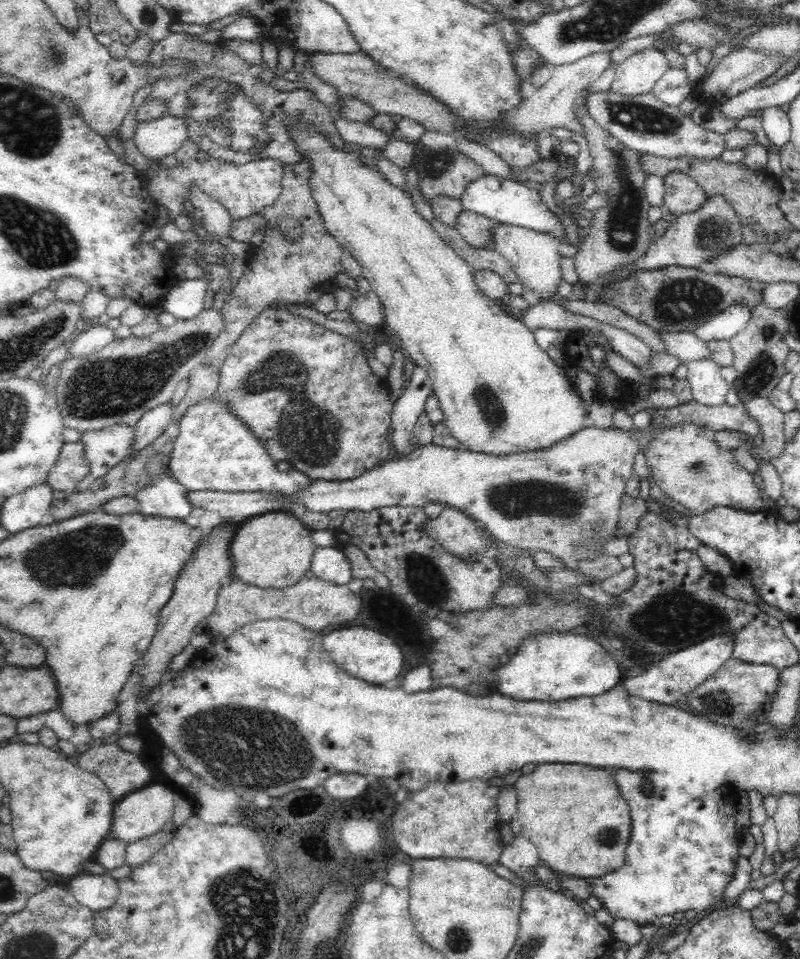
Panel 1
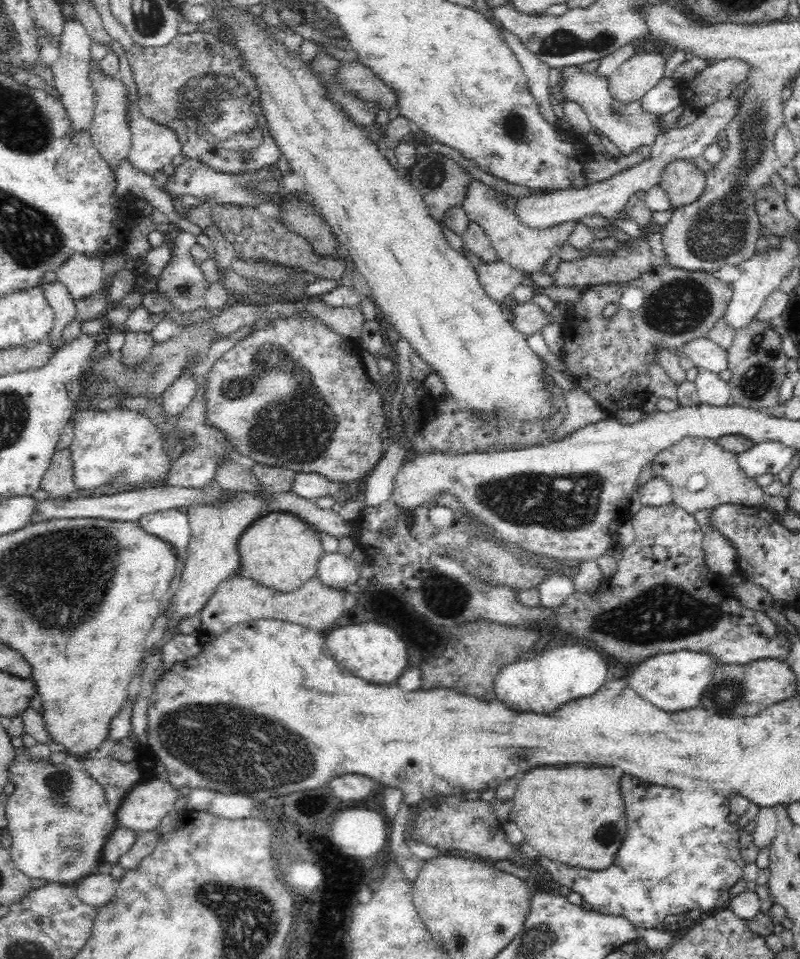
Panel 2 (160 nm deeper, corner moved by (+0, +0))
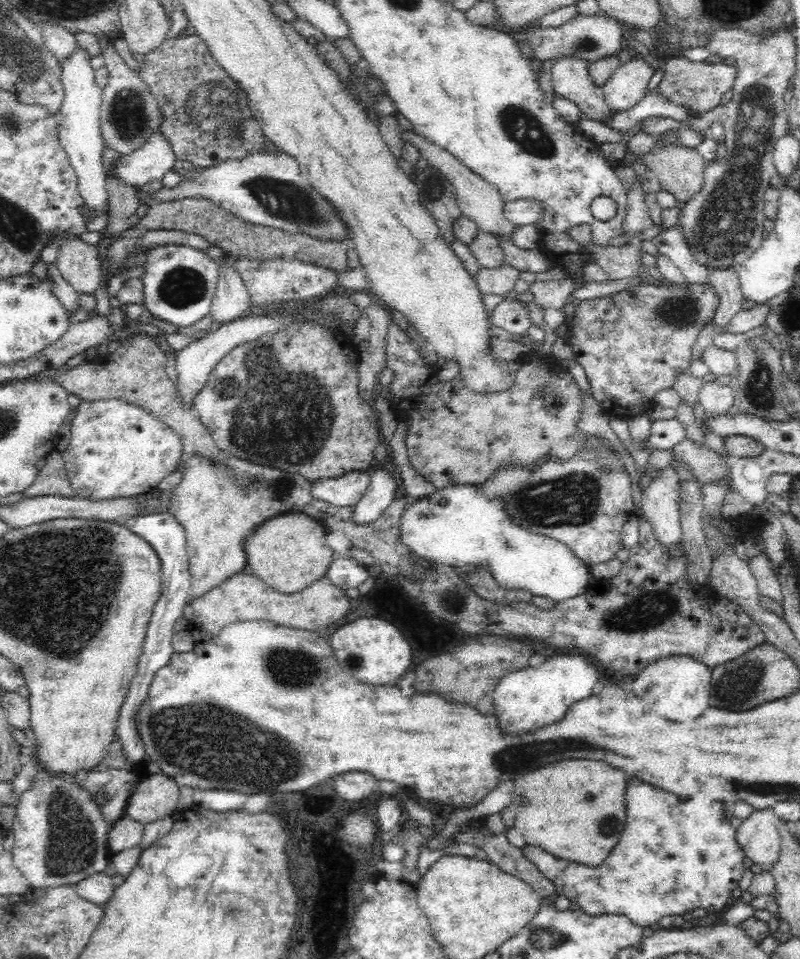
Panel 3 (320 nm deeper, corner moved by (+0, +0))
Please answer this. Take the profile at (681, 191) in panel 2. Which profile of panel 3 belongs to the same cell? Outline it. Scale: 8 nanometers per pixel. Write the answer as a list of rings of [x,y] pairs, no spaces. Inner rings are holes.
[[[672,128],[672,130],[666,130],[664,134],[660,134],[655,138],[650,152],[644,154],[644,156],[636,156],[630,150],[623,149],[620,160],[630,167],[635,163],[644,165],[644,168],[649,170],[649,175],[660,181],[661,190],[671,192],[676,196],[678,202],[683,204],[689,201],[697,192],[700,192],[707,162],[696,148],[688,148],[679,142],[679,138],[677,138],[679,132],[680,128]]]

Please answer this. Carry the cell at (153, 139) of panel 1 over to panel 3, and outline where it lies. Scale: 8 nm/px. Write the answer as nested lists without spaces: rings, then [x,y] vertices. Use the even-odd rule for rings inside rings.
[[[154,133],[144,146],[115,160],[110,175],[136,189],[153,180],[160,180],[168,170],[179,164],[162,133]]]

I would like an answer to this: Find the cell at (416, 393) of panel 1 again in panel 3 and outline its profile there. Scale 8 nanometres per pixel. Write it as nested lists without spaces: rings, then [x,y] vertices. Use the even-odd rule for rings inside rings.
[[[387,461],[370,471],[370,485],[362,498],[354,505],[351,520],[354,525],[364,526],[378,520],[378,517],[388,508],[394,500],[396,480],[394,480],[393,467]]]

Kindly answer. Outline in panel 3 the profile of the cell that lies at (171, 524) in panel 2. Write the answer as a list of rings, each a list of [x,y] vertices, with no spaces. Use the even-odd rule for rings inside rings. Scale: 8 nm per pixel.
[[[163,508],[155,511],[147,511],[146,515],[128,517],[125,527],[130,529],[132,533],[142,537],[145,542],[150,544],[154,553],[160,559],[160,578],[162,581],[162,592],[153,608],[152,616],[147,626],[146,638],[143,644],[143,653],[140,655],[137,666],[136,676],[131,680],[130,687],[124,699],[122,708],[119,712],[118,726],[115,728],[115,738],[121,744],[122,753],[125,756],[128,767],[136,768],[140,762],[147,761],[144,743],[138,737],[136,731],[136,710],[140,708],[140,704],[144,704],[147,698],[148,686],[156,674],[158,668],[162,668],[170,656],[172,656],[173,646],[171,640],[176,633],[173,629],[176,620],[183,615],[184,604],[187,602],[189,588],[191,587],[191,578],[189,575],[189,558],[186,554],[186,537],[184,536],[184,528],[178,524],[176,518],[170,515]]]

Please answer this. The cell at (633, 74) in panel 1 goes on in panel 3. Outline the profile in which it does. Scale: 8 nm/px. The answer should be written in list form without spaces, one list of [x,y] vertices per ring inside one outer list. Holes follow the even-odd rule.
[[[642,57],[633,58],[616,69],[601,86],[604,104],[614,112],[632,108],[645,95],[652,76],[652,68]]]

